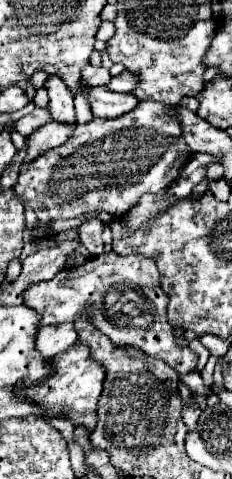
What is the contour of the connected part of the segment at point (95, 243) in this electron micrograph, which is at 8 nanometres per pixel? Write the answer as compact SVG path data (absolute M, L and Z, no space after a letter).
M93 219L77 228L81 243L87 248L92 257L104 252L101 235L104 225L101 220Z

